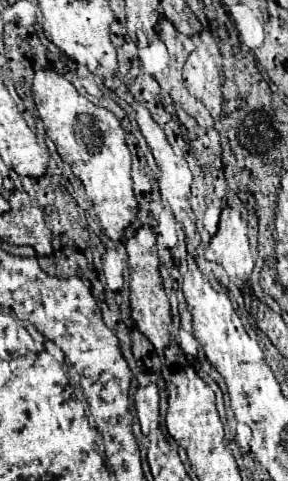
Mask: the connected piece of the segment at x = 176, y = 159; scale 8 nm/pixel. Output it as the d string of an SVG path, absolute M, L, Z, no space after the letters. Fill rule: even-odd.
M131 103L137 111L137 123L147 139L147 145L151 147L151 153L155 157L155 163L159 167L159 189L161 197L177 197L177 189L189 189L191 185L191 171L187 167L187 161L183 155L177 155L167 141L163 129L153 121L151 111L143 105Z

